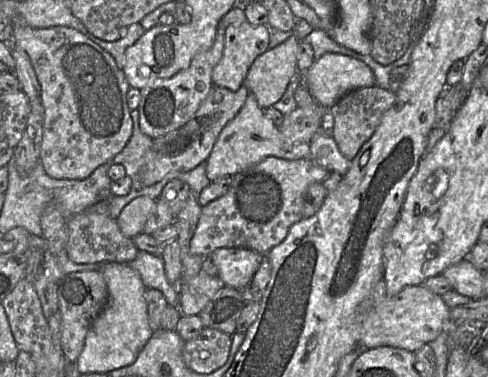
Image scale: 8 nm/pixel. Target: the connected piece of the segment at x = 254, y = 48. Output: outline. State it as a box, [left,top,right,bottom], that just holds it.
[212,20,269,91]

